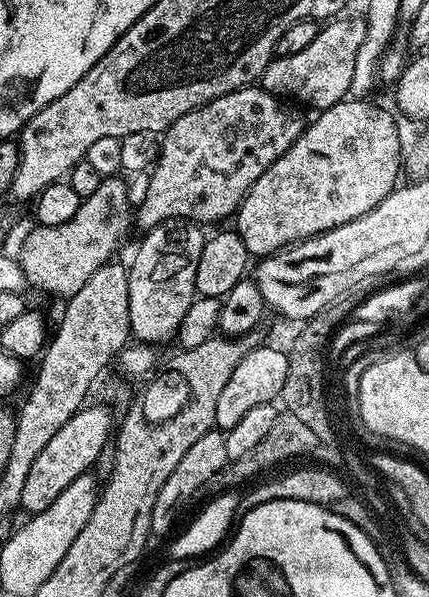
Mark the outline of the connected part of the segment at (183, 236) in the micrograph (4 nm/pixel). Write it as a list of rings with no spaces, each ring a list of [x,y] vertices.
[[[185,219],[163,221],[145,232],[142,244],[134,255],[134,264],[129,264],[130,280],[128,281],[128,313],[130,314],[130,330],[133,338],[147,343],[157,343],[175,334],[181,325],[185,313],[196,300],[194,282],[196,281],[196,261],[200,261],[200,249],[204,249],[207,236],[202,235],[203,228],[199,224]]]

